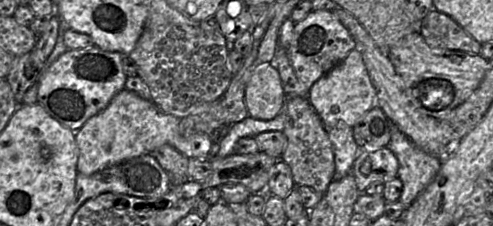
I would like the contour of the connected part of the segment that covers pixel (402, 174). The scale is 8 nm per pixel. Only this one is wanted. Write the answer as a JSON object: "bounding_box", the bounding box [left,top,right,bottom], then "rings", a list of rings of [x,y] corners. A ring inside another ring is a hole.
{"bounding_box":[388,123,442,209],"rings":[[[391,123],[390,134],[388,148],[398,160],[397,177],[402,182],[399,201],[407,209],[435,179],[442,159],[416,146]]]}

